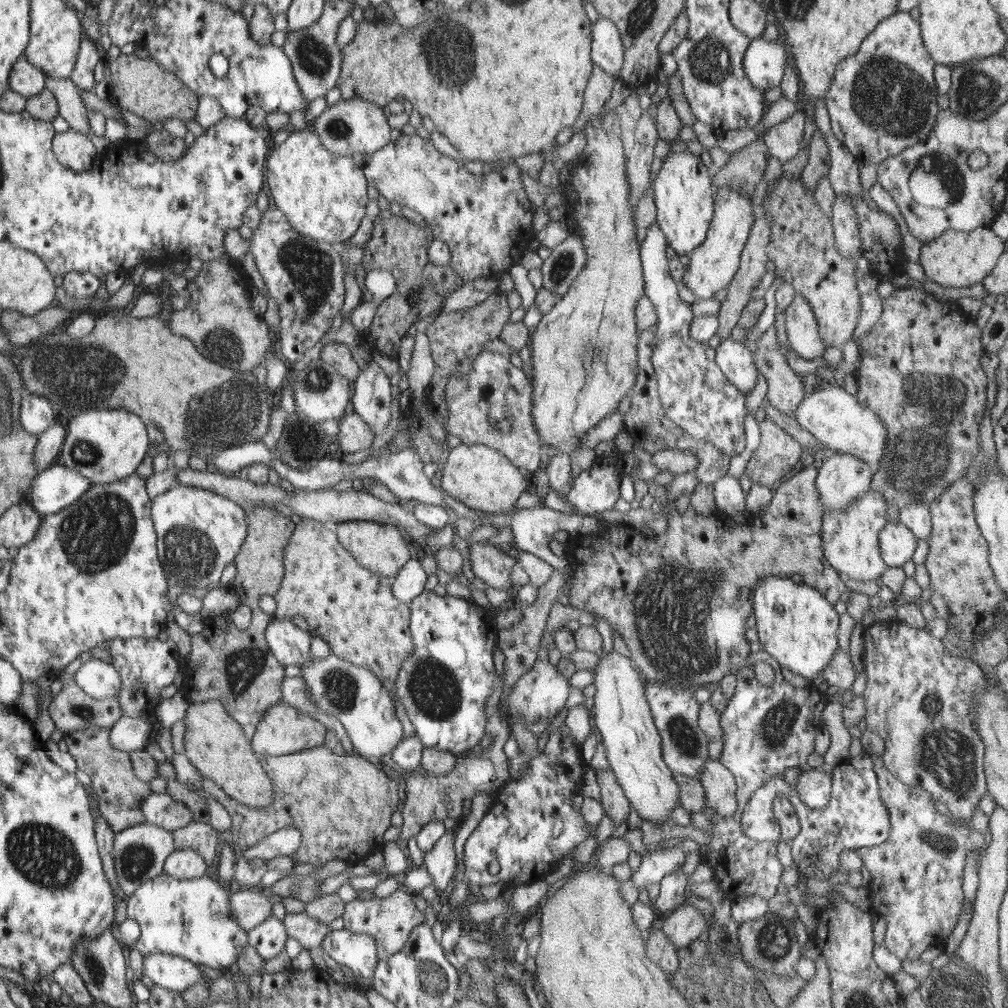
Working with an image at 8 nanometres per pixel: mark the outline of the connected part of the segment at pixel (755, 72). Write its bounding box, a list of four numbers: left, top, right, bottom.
[744,35,788,91]

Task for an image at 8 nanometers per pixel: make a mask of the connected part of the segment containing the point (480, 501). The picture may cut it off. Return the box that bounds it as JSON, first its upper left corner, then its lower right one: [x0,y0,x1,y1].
[441,444,531,517]

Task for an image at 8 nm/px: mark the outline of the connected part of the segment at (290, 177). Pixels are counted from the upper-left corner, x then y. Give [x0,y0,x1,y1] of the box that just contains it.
[266,128,368,244]

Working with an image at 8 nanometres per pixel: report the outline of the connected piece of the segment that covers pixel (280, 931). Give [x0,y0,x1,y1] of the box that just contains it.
[247,915,287,959]

